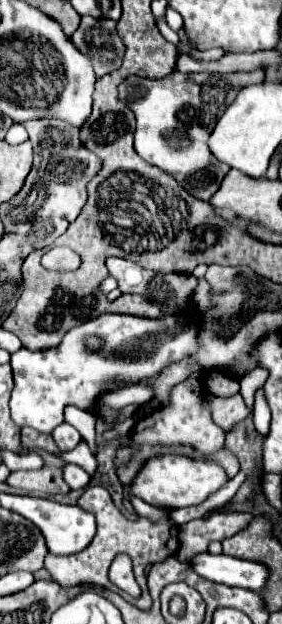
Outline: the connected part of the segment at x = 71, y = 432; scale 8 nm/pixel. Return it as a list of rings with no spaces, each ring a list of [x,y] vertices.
[[[63,422],[63,424],[59,424],[59,426],[53,430],[53,438],[55,438],[57,446],[59,446],[63,452],[67,452],[67,450],[73,450],[73,448],[79,444],[81,434],[79,434],[71,424]]]

